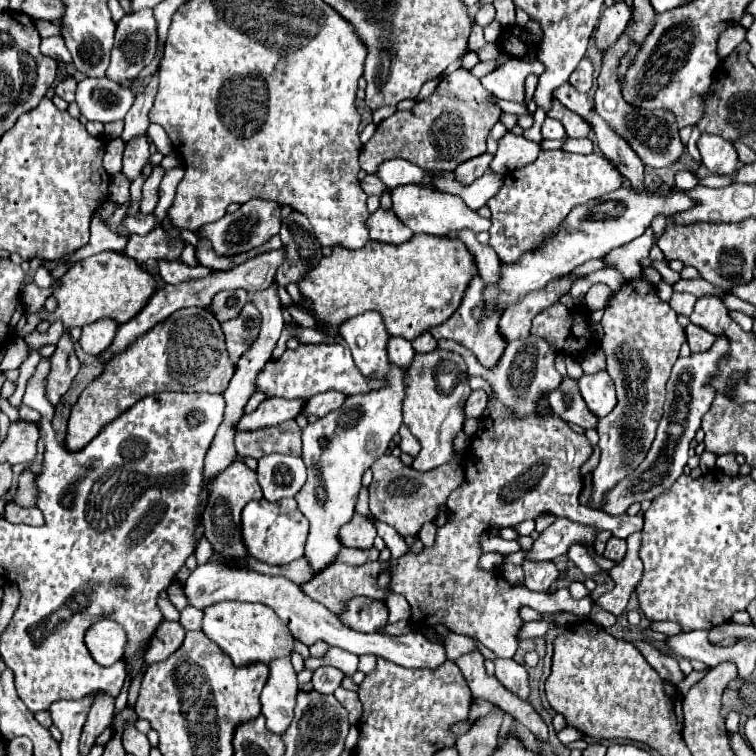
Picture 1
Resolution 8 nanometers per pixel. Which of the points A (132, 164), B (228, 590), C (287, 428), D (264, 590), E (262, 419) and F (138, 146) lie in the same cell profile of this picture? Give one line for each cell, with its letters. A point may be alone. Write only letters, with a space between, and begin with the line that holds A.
A F
B D
C
E

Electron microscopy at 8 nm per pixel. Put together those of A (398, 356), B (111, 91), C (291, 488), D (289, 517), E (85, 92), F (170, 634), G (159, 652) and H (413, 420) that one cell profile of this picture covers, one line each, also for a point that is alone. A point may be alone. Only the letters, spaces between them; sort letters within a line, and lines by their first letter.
A
B E
C
D
F G
H

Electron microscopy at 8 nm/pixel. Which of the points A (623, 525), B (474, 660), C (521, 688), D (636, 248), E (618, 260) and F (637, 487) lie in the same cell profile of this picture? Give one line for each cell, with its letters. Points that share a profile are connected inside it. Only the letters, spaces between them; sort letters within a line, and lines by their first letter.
A
B
C
D E
F

